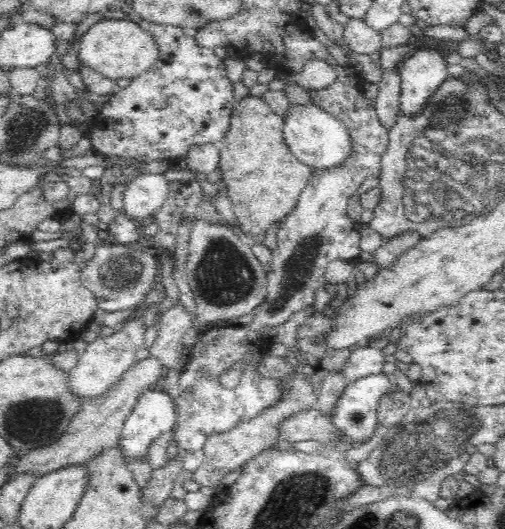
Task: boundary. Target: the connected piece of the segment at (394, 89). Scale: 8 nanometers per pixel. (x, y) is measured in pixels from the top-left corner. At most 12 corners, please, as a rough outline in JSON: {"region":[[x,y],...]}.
{"region":[[397,68],[381,74],[375,111],[388,131],[399,112]]}

